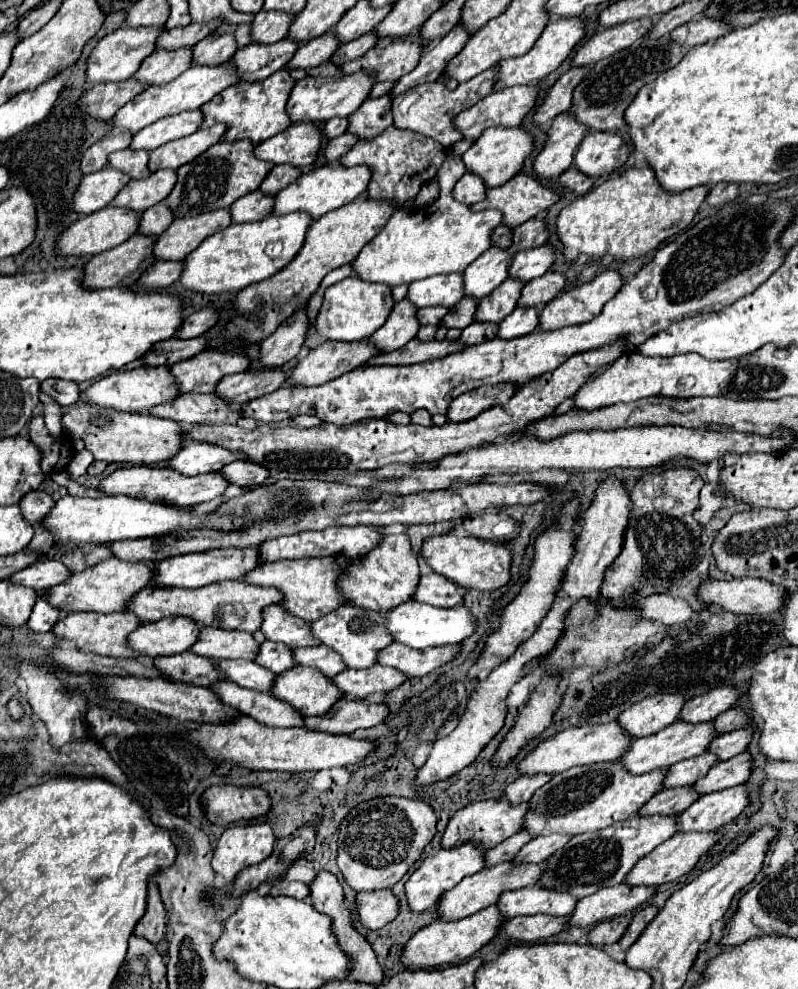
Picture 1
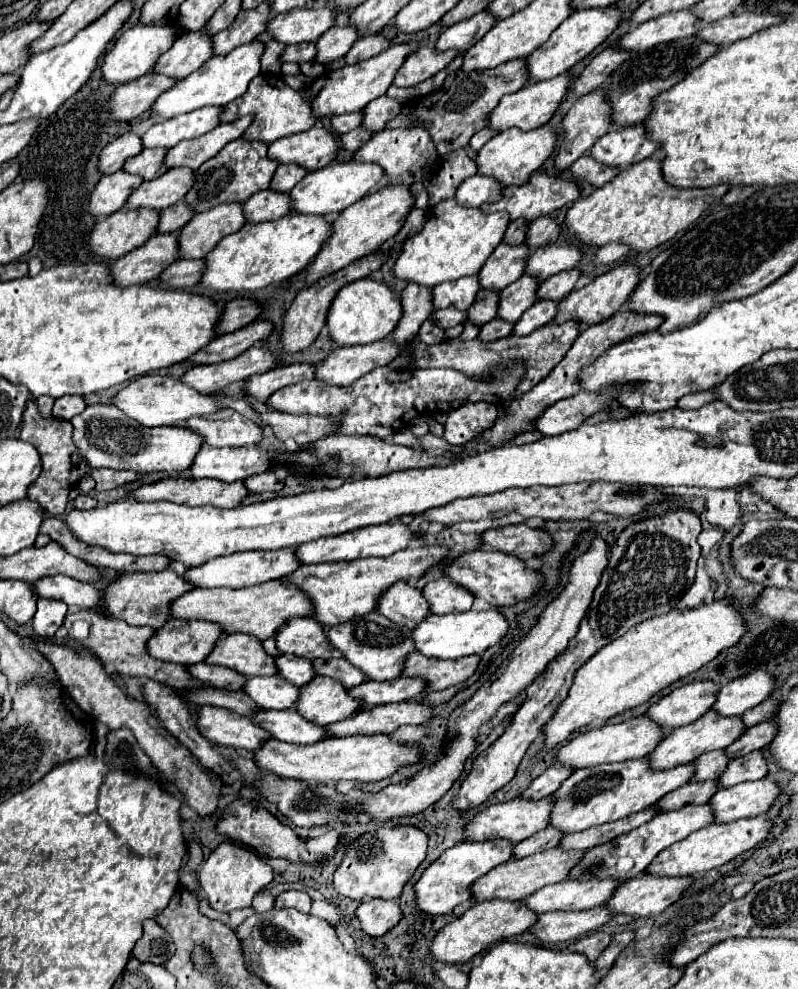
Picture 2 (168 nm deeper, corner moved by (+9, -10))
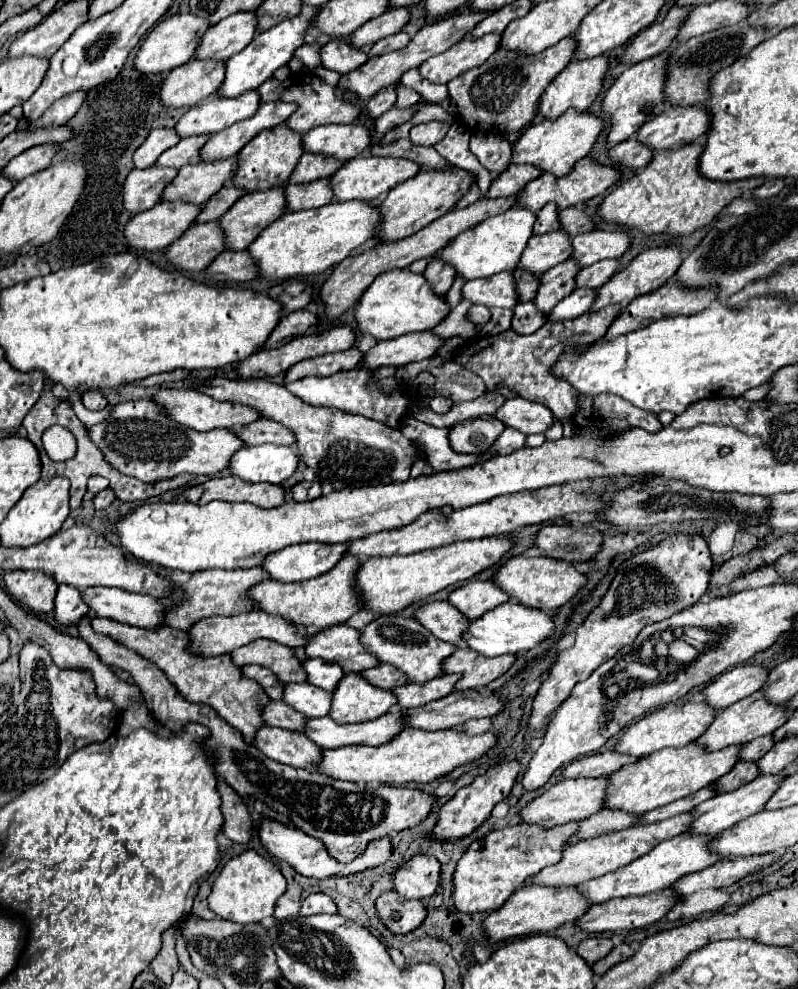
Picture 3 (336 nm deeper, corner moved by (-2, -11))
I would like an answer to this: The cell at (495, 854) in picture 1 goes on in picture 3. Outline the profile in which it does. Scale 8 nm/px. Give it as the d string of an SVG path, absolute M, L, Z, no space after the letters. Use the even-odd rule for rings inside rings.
M596 812L578 822L578 832L574 834L576 840L586 840L602 834L610 834L628 826L634 826L638 816L626 816L626 812Z

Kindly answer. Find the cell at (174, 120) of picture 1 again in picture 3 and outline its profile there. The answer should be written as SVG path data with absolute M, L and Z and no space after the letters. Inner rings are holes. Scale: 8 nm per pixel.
M246 92L246 96L238 96L234 100L218 100L208 98L200 106L190 108L174 126L180 138L214 134L222 128L232 126L234 122L246 120L254 116L258 110L258 92Z

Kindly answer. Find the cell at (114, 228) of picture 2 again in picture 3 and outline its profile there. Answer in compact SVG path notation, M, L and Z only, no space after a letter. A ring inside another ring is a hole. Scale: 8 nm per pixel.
M158 202L154 208L132 216L124 228L126 244L134 250L162 250L194 224L200 206L182 202Z

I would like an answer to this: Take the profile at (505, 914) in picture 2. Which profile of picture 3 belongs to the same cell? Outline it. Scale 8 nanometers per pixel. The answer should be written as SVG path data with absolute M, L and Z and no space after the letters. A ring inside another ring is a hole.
M522 886L518 892L514 892L506 904L486 916L482 922L482 930L490 942L502 942L516 936L528 936L536 932L548 932L556 930L564 922L576 920L576 916L582 916L582 912L588 908L586 900L574 892L574 886L562 886L562 888L546 888L546 886Z

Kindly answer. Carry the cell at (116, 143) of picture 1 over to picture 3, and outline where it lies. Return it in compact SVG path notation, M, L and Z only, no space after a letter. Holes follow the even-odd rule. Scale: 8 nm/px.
M164 128L164 130L152 130L150 134L148 134L148 138L136 148L136 152L134 152L134 168L148 168L148 166L152 166L156 160L158 160L158 156L164 152L164 150L168 150L168 148L172 148L174 144L178 144L178 134L170 128Z

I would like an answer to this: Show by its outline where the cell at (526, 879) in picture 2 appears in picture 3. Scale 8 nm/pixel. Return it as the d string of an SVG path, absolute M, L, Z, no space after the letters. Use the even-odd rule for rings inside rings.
M682 814L682 816L674 816L670 820L658 822L658 824L646 824L646 826L632 826L626 830L618 830L618 832L610 832L606 836L598 836L598 838L590 838L590 840L580 840L580 842L570 842L564 850L562 850L562 860L554 866L542 868L538 874L530 876L526 880L526 884L538 884L538 886L550 886L550 888L558 888L558 886L576 886L582 880L592 880L596 876L602 876L606 872L614 872L630 862L634 862L638 856L644 856L646 852L650 852L650 848L654 848L656 844L660 844L666 838L678 836L684 830L688 830L692 816L690 814Z

